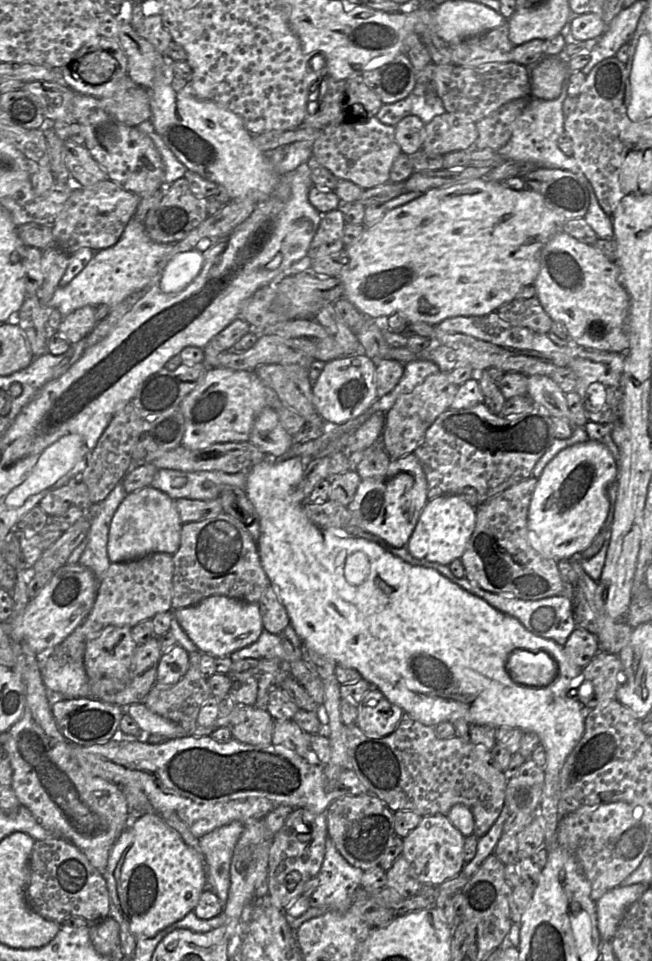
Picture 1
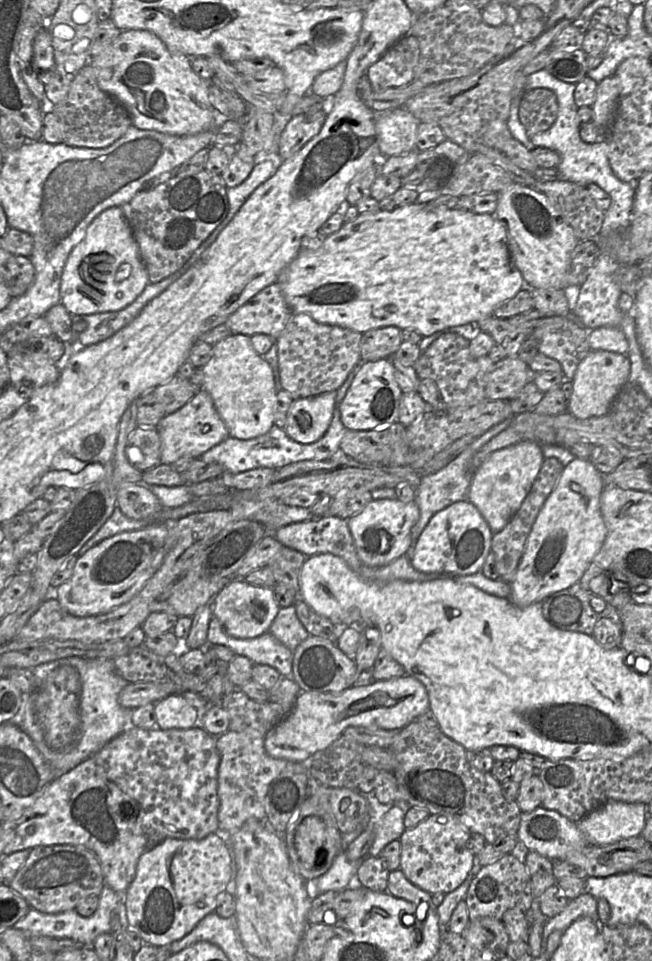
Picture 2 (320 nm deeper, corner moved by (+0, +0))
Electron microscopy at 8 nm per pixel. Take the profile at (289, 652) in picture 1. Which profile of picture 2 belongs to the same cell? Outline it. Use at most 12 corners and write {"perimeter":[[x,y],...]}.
{"perimeter":[[294,605],[280,608],[268,631],[292,651],[310,635]]}

